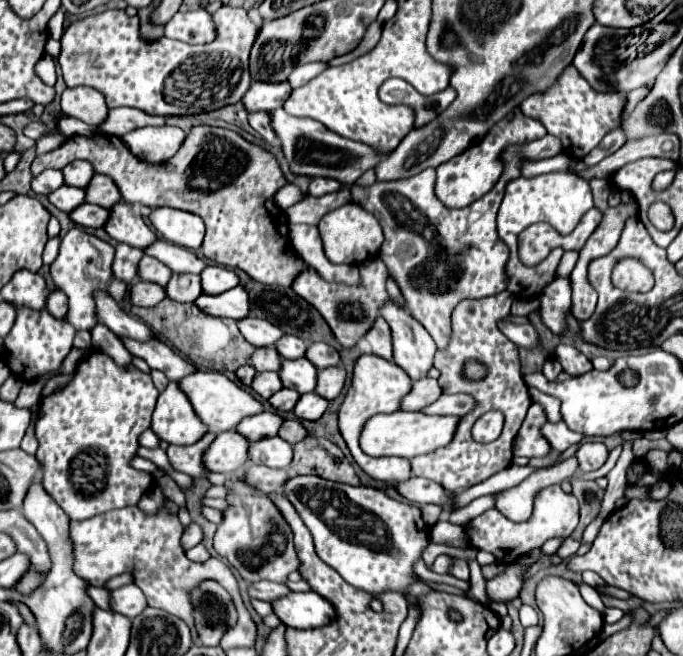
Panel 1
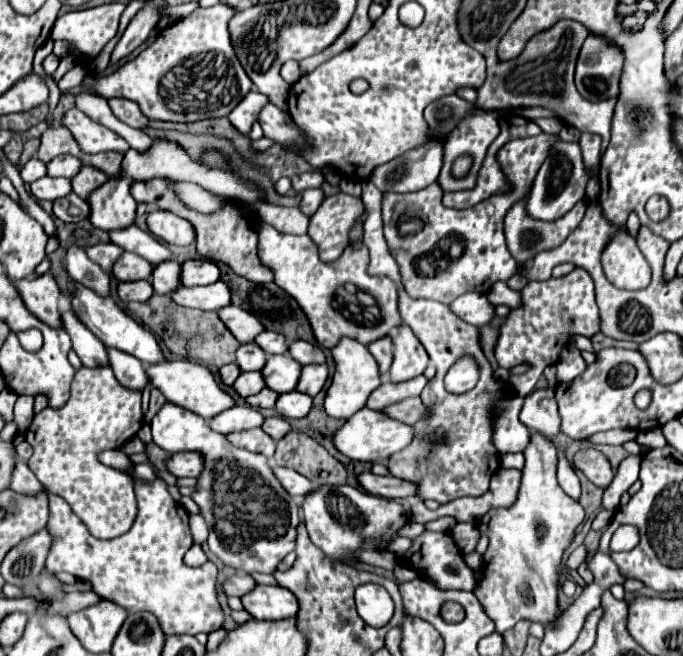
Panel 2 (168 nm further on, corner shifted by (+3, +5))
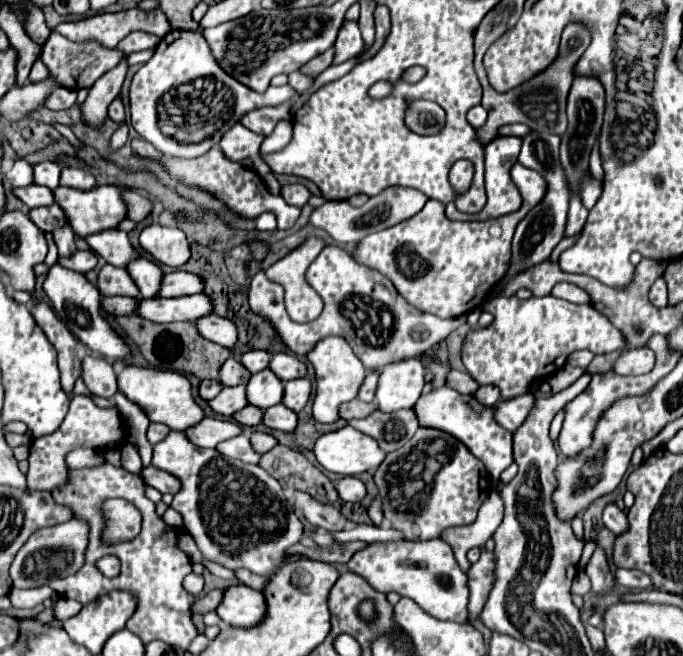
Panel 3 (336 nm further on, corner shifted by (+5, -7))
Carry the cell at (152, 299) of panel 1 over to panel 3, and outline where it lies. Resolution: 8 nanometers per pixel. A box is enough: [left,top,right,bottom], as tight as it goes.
[102,296,140,316]

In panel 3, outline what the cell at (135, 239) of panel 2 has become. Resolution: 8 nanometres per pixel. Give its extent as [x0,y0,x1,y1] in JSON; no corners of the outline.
[86,228,140,268]

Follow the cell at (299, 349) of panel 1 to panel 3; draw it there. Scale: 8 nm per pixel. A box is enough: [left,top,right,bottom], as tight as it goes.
[242,350,270,372]

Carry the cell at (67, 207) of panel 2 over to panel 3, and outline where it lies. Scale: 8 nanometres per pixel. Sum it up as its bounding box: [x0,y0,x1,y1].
[28,204,68,232]

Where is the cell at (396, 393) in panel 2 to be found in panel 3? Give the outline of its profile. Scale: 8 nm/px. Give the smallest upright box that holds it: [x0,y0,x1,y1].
[342,400,378,420]

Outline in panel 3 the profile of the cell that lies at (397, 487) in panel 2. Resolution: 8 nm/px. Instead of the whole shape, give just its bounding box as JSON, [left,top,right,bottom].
[338,476,366,502]

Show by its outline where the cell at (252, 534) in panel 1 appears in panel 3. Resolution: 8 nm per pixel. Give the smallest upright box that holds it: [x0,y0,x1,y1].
[152,430,302,576]

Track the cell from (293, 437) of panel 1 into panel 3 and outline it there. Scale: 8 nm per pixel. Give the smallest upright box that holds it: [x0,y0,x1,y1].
[250,432,278,454]

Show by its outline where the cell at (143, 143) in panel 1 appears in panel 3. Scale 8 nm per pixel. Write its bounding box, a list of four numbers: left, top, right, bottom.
[54,184,132,238]

